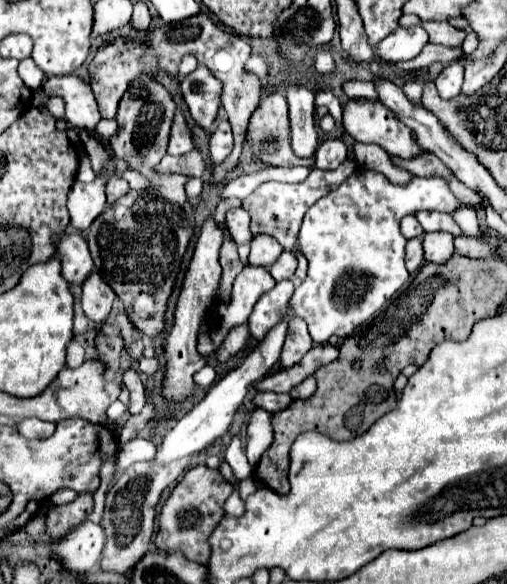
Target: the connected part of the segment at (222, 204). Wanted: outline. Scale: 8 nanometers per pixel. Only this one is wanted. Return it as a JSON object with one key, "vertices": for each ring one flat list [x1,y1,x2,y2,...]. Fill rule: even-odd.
{"vertices":[[232,198,229,200,222,200,217,205,212,217,219,223,219,225,223,224,225,221,225,215,229,209,233,207,240,207,242,205,242,201,237,198]]}

